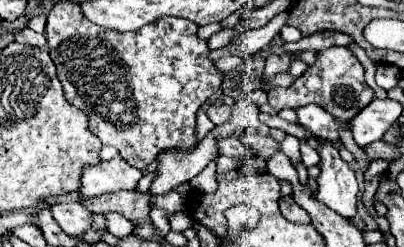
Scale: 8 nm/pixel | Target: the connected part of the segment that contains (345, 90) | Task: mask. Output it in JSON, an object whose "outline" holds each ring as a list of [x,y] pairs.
{"outline":[[[328,48],[324,52],[318,52],[318,60],[314,66],[310,66],[300,78],[292,82],[288,88],[274,86],[268,92],[270,106],[280,112],[284,108],[298,110],[310,102],[320,104],[330,114],[338,116],[340,120],[352,120],[362,108],[366,108],[374,100],[374,90],[364,82],[364,68],[358,62],[358,58],[352,54],[350,48]]]}

